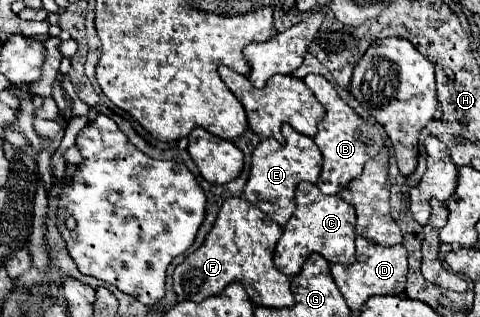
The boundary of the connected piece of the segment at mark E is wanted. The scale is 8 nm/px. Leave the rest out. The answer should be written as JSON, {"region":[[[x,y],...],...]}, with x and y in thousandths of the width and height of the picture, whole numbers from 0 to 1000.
{"region":[[[590,394],[594,457],[581,457],[573,438],[544,445],[523,502],[523,546],[506,596],[506,621],[556,672],[573,703],[594,710],[615,666],[615,590],[623,571],[656,577],[669,546],[669,476],[648,432],[619,420],[606,394]]]}

